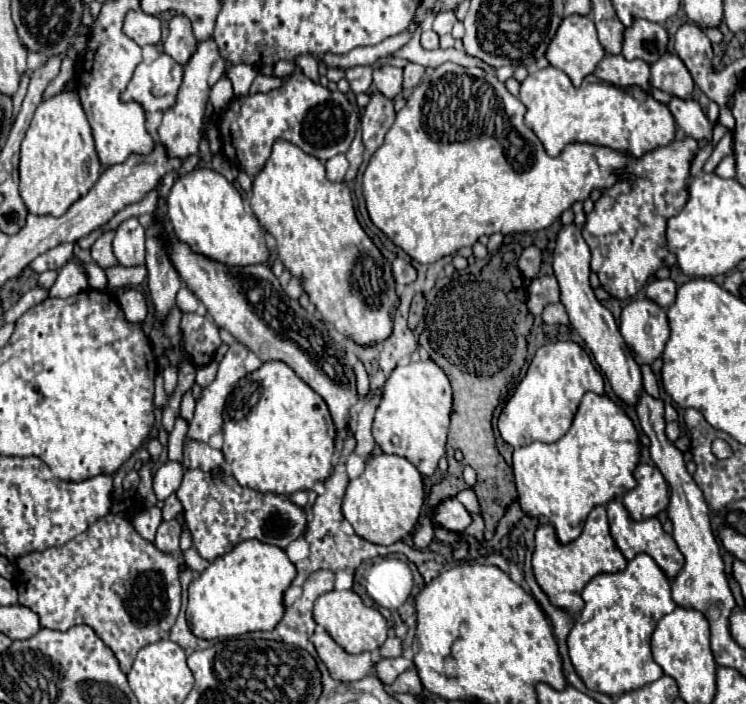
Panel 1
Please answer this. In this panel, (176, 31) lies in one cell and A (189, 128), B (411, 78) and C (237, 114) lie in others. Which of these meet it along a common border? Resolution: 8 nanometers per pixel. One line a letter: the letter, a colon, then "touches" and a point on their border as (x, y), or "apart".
A: touches (191, 53)
B: apart
C: apart

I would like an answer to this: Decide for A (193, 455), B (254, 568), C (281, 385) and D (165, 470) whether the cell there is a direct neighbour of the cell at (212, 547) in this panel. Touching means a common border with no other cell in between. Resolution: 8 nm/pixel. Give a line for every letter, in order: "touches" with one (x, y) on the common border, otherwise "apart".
A: touches (203, 469)
B: touches (246, 540)
C: touches (252, 488)
D: touches (181, 482)

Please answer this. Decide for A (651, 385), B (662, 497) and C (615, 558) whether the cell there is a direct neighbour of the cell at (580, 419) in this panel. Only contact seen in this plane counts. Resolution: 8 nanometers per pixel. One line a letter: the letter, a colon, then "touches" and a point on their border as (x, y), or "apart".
A: apart
B: touches (634, 479)
C: touches (581, 529)

